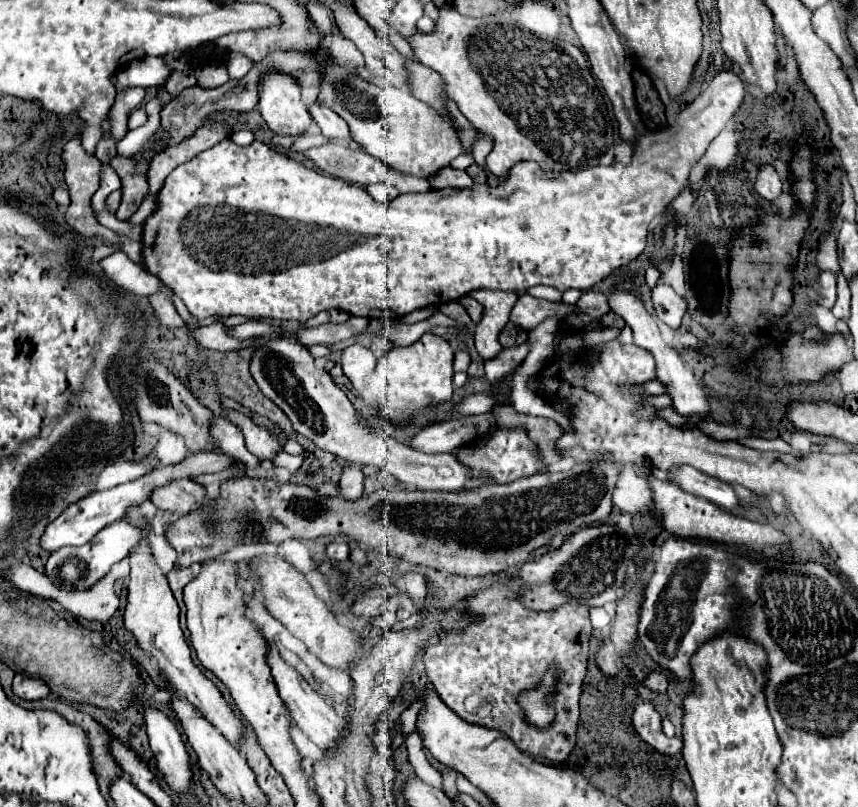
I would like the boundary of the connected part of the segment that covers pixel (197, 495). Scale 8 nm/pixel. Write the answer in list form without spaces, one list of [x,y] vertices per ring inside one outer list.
[[[171,480],[165,488],[157,488],[153,492],[151,502],[161,510],[179,510],[187,514],[193,504],[205,500],[205,488],[195,484],[193,480]]]

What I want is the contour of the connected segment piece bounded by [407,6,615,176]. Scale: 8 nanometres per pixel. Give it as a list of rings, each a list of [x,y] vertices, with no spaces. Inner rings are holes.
[[[441,8],[441,16],[435,22],[435,30],[431,34],[423,34],[423,32],[415,32],[413,36],[407,38],[407,42],[411,44],[415,56],[419,62],[427,64],[429,68],[433,68],[441,78],[443,78],[443,92],[459,106],[459,110],[465,114],[465,118],[473,124],[473,128],[481,134],[481,136],[489,136],[493,140],[493,148],[487,156],[487,164],[485,168],[489,168],[489,172],[497,174],[497,176],[507,176],[507,172],[511,170],[513,164],[517,164],[519,160],[537,160],[541,164],[543,170],[583,170],[595,164],[611,164],[613,162],[613,122],[609,118],[607,112],[607,104],[605,100],[601,102],[601,92],[595,86],[595,78],[591,74],[589,68],[589,60],[585,56],[585,52],[581,48],[577,48],[571,42],[565,40],[555,40],[555,42],[545,42],[541,38],[537,38],[535,34],[531,34],[529,30],[519,28],[519,24],[515,20],[511,20],[509,16],[481,16],[481,18],[467,18],[461,16],[459,12],[455,12],[453,8]]]

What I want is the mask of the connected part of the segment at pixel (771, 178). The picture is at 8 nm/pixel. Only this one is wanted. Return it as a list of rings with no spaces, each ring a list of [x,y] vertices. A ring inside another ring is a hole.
[[[763,164],[757,170],[757,176],[753,180],[753,188],[755,192],[759,192],[763,198],[767,200],[775,200],[781,192],[783,192],[783,182],[779,178],[779,174],[775,172],[775,168],[771,164]]]

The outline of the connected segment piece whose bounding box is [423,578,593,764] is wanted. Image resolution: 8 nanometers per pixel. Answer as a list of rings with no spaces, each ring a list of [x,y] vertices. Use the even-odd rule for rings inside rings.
[[[509,578],[507,582],[499,582],[493,584],[485,590],[479,590],[475,596],[471,596],[467,600],[467,608],[473,610],[473,620],[463,626],[463,628],[453,628],[447,630],[439,636],[439,642],[431,648],[427,648],[427,652],[423,654],[423,666],[425,666],[425,674],[429,678],[429,682],[433,684],[433,688],[437,690],[439,698],[463,720],[471,722],[471,724],[479,724],[479,726],[493,726],[501,732],[505,732],[519,750],[523,750],[529,756],[541,756],[549,762],[561,764],[567,760],[569,752],[575,746],[575,732],[577,732],[577,722],[579,722],[579,696],[581,696],[581,684],[585,680],[587,674],[587,652],[589,652],[589,638],[593,632],[591,620],[589,620],[589,606],[585,604],[563,604],[561,608],[549,610],[549,612],[537,612],[527,608],[521,602],[521,594],[527,590],[527,586],[519,580],[519,578]],[[551,662],[559,662],[561,666],[569,668],[569,688],[561,688],[559,696],[557,696],[557,718],[555,722],[547,728],[547,730],[537,730],[531,728],[523,716],[517,702],[517,696],[527,690],[533,688],[541,674],[545,672],[547,664]],[[473,694],[479,694],[481,698],[481,706],[477,708],[477,712],[467,712],[465,708],[465,700]]]

